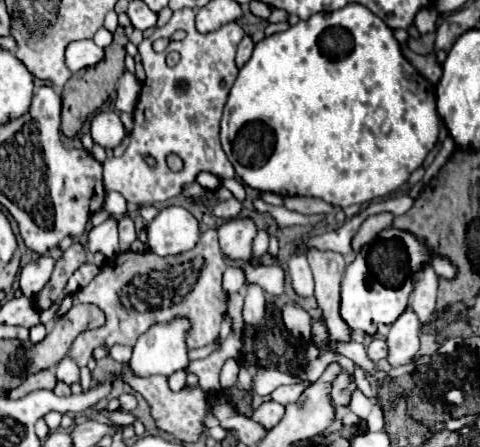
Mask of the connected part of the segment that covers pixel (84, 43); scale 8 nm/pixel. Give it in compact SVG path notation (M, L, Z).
M75 40L65 48L65 64L71 72L95 66L99 60L103 60L103 48L99 48L93 40Z

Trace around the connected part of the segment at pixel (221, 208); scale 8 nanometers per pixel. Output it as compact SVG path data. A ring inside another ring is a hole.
M231 198L231 200L227 200L227 202L217 202L217 204L213 206L213 214L215 214L217 218L223 218L223 220L237 218L237 216L241 214L241 202L235 200L235 198Z

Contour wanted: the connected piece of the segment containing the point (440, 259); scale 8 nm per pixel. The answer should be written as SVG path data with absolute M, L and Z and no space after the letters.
M435 256L431 266L445 280L453 280L453 276L457 276L457 268L453 268L453 264L449 264L449 260L445 260L445 256Z

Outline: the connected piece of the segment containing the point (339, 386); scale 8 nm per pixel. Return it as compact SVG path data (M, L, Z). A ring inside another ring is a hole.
M343 370L337 380L333 382L333 392L331 392L331 398L333 398L333 404L335 406L341 406L341 404L349 404L349 398L351 398L351 392L353 392L355 384L349 382L349 376L347 372Z

